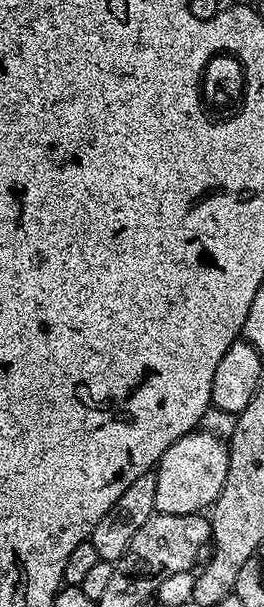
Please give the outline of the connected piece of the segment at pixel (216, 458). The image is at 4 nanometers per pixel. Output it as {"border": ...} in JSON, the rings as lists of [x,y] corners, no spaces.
{"border":[[[196,430],[177,438],[160,458],[154,469],[157,478],[156,512],[188,516],[210,509],[225,486],[229,470],[228,445],[221,438],[202,430]]]}

